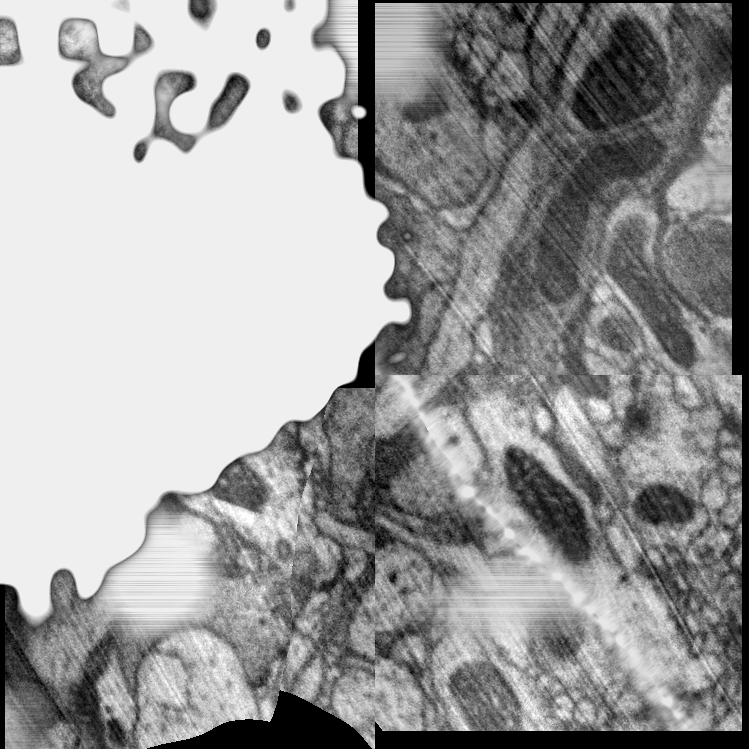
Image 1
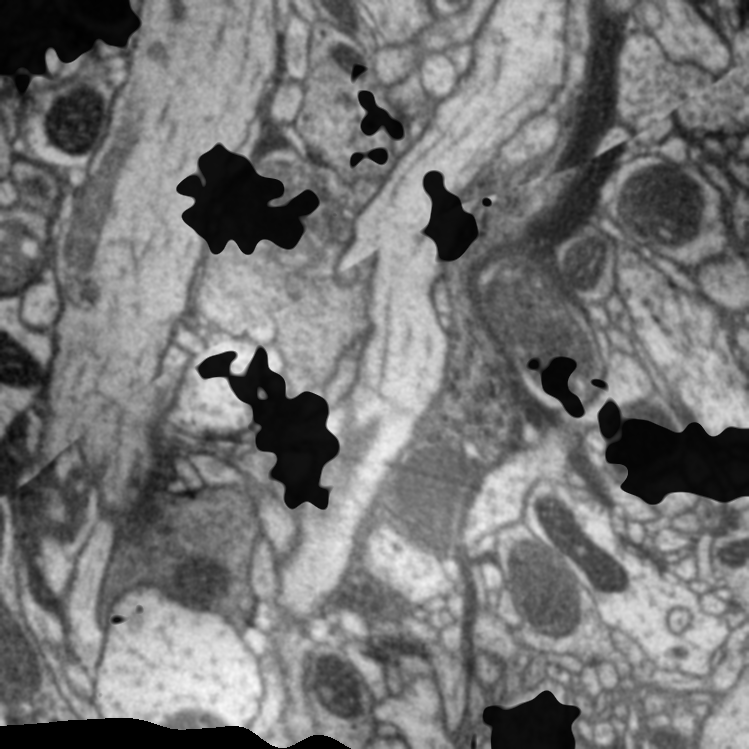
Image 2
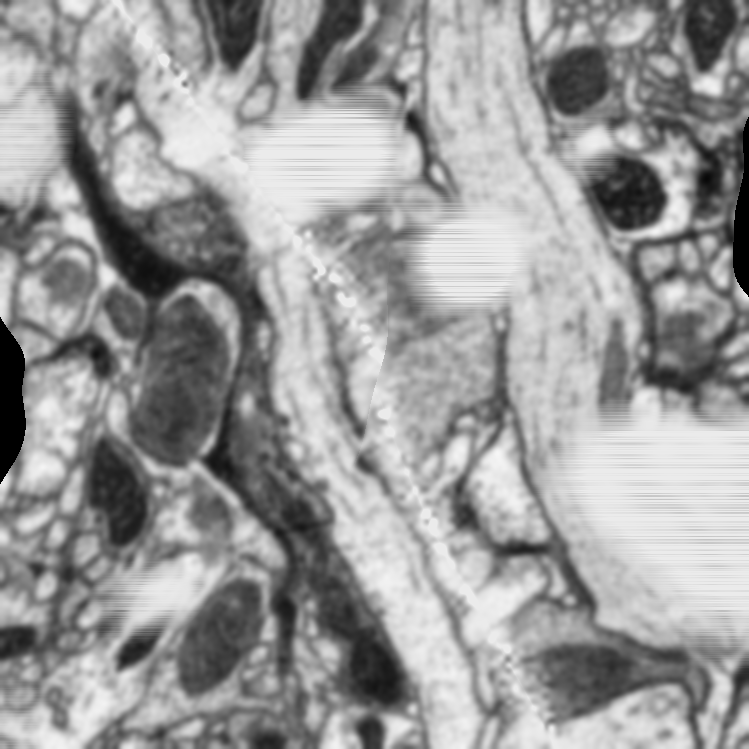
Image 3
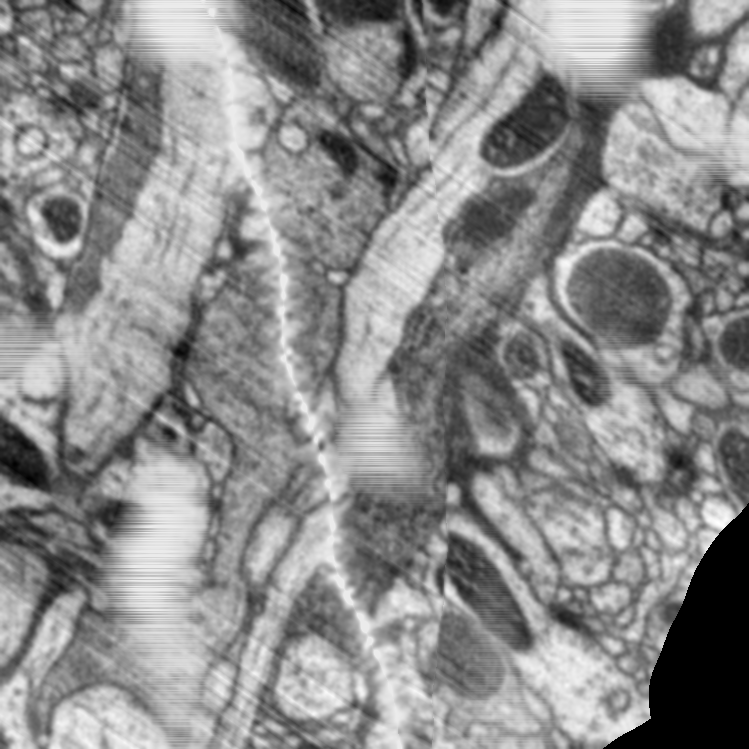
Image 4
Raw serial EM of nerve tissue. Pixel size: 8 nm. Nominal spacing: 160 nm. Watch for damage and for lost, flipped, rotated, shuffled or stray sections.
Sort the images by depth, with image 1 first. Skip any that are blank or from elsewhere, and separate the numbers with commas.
1, 4, 2, 3

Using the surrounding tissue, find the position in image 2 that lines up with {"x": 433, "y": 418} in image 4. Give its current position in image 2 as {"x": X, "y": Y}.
{"x": 492, "y": 320}

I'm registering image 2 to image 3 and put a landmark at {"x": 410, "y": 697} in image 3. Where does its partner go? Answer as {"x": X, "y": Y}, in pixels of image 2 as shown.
{"x": 336, "y": 616}

